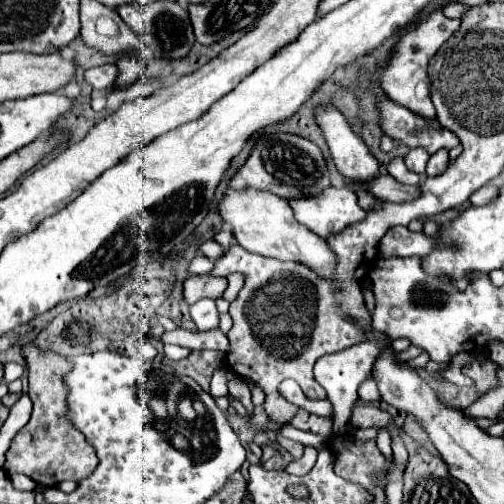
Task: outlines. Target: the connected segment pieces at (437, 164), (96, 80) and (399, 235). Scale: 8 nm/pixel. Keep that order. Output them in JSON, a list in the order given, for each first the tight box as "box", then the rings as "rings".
[{"box":[427,150,449,176],"rings":[[[439,150],[435,156],[429,158],[429,164],[427,164],[427,176],[439,176],[441,172],[445,172],[445,168],[449,166],[449,156],[447,156],[447,150]]]},{"box":[85,64,117,92],"rings":[[[105,64],[105,66],[97,66],[97,68],[89,68],[85,72],[85,82],[95,90],[101,92],[105,88],[109,88],[117,78],[117,66],[115,64]]]},{"box":[381,226,433,258],"rings":[[[395,226],[393,230],[389,230],[381,244],[381,256],[383,258],[393,258],[393,256],[425,256],[431,252],[433,248],[433,238],[421,234],[421,232],[409,232],[405,226]]]}]

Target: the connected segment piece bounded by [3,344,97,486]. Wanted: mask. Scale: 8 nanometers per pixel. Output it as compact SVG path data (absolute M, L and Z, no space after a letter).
M33 344L25 346L23 352L29 366L29 396L33 400L33 414L11 440L11 446L5 452L3 468L9 474L25 474L39 486L57 486L63 480L79 484L97 468L97 454L85 436L69 424L69 416L65 416L65 412L69 412L69 408L65 408L65 372L73 366L67 358L61 358L55 352L43 352Z

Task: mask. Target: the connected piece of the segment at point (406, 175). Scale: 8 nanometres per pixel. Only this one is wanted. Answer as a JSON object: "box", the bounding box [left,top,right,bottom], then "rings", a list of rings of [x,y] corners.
{"box":[387,158,421,184],"rings":[[[395,158],[389,166],[387,166],[387,170],[389,170],[389,174],[397,180],[397,182],[401,182],[401,184],[419,184],[419,180],[421,180],[421,176],[417,176],[415,172],[411,172],[409,168],[405,168],[405,162],[403,162],[403,158]]]}

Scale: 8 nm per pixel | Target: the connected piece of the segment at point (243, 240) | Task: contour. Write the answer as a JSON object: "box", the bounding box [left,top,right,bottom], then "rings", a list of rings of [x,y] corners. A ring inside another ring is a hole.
{"box":[217,188,335,276],"rings":[[[227,188],[223,194],[223,200],[217,204],[217,210],[221,220],[231,226],[235,242],[245,250],[261,256],[271,256],[277,260],[301,262],[323,276],[333,274],[335,254],[327,248],[321,236],[309,232],[309,228],[305,228],[295,220],[287,200],[271,192],[261,192],[253,188],[241,188],[241,190]]]}

